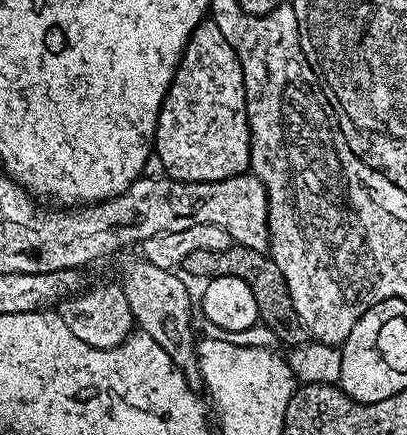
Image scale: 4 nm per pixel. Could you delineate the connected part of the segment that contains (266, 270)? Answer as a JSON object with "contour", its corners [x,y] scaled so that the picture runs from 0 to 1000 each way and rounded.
{"contour":[[[572,559],[558,575],[482,575],[459,586],[442,614],[452,632],[486,634],[494,648],[528,639],[597,639],[607,657],[617,657],[617,676],[627,676],[627,703],[639,743],[661,752],[678,768],[683,784],[700,795],[727,795],[742,789],[744,756],[740,738],[725,722],[725,703],[715,694],[715,676],[705,667],[705,648],[676,611],[668,586],[636,575],[609,572],[607,566]]]}

